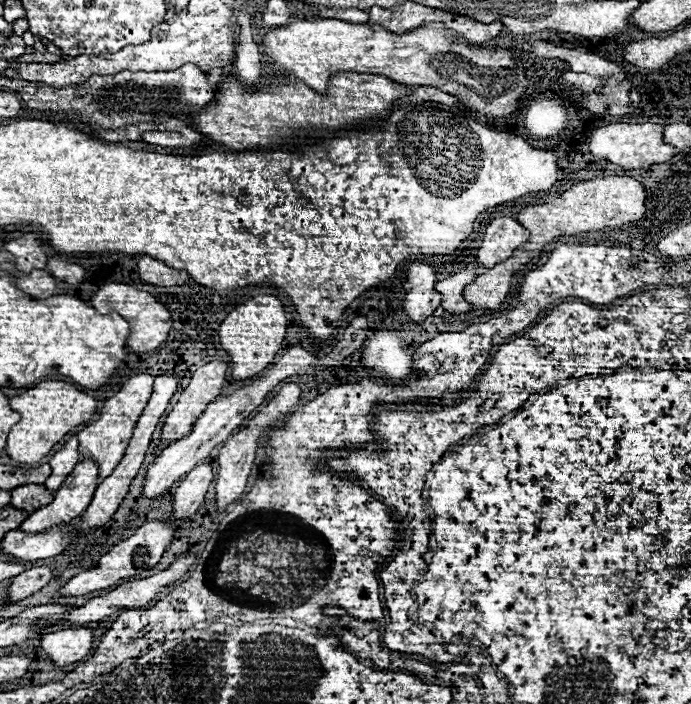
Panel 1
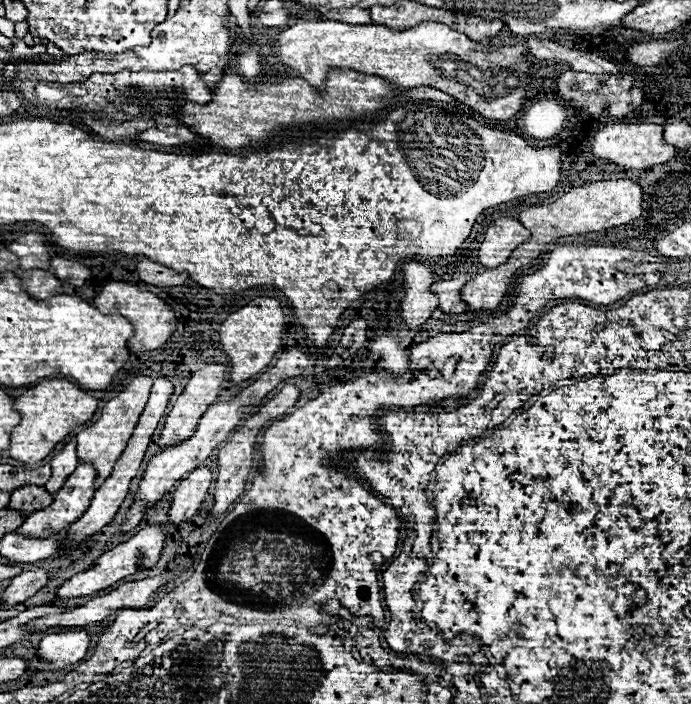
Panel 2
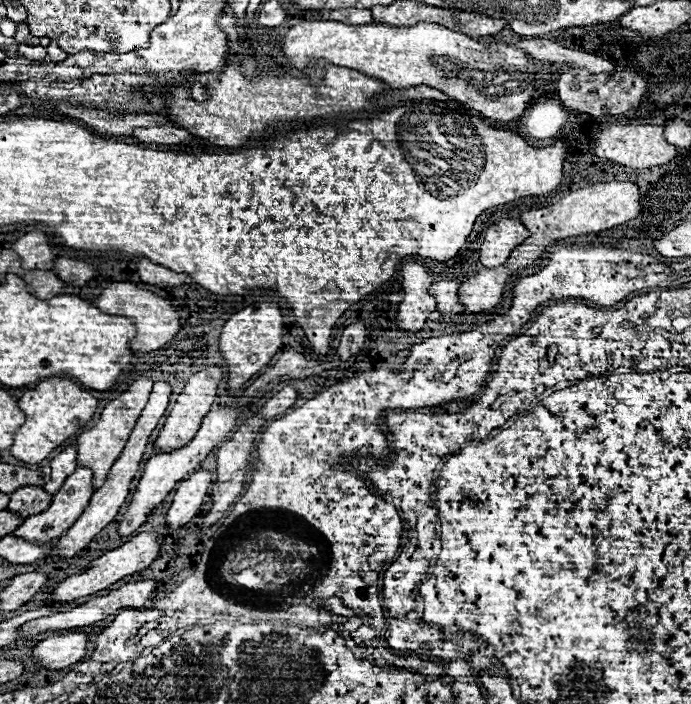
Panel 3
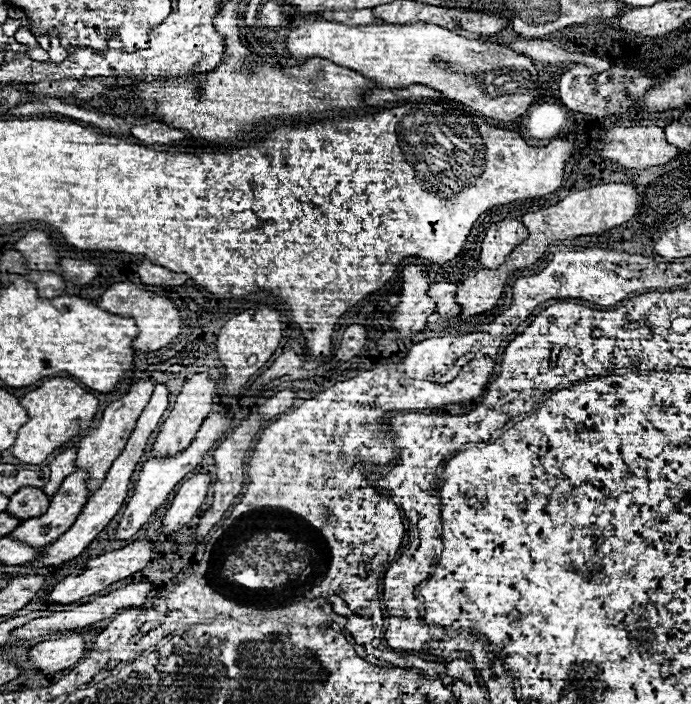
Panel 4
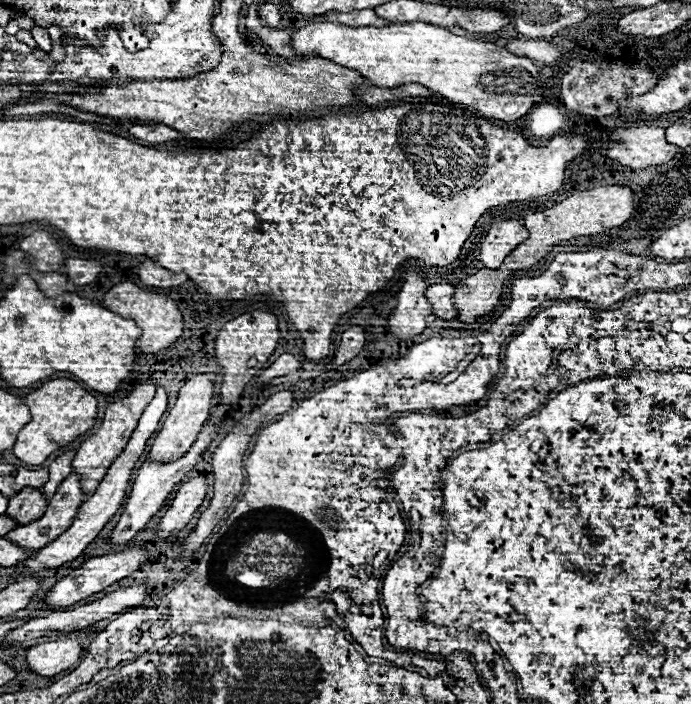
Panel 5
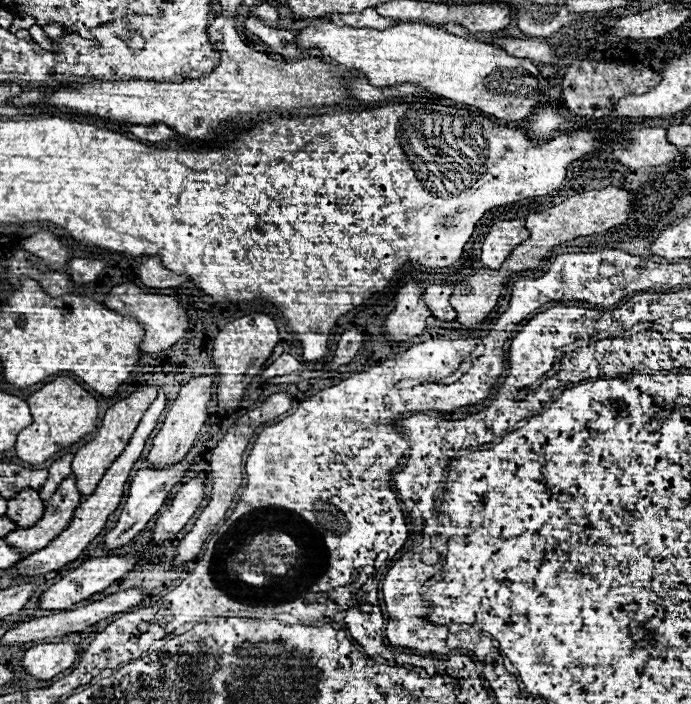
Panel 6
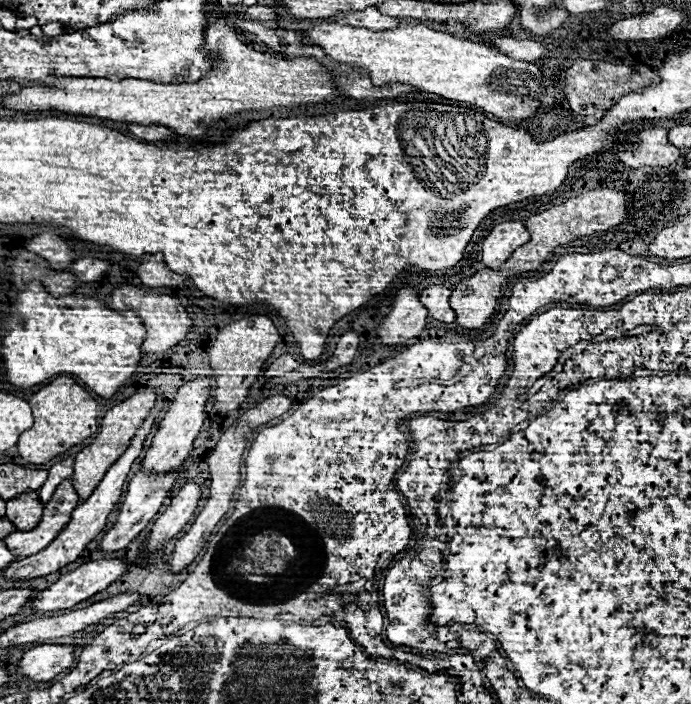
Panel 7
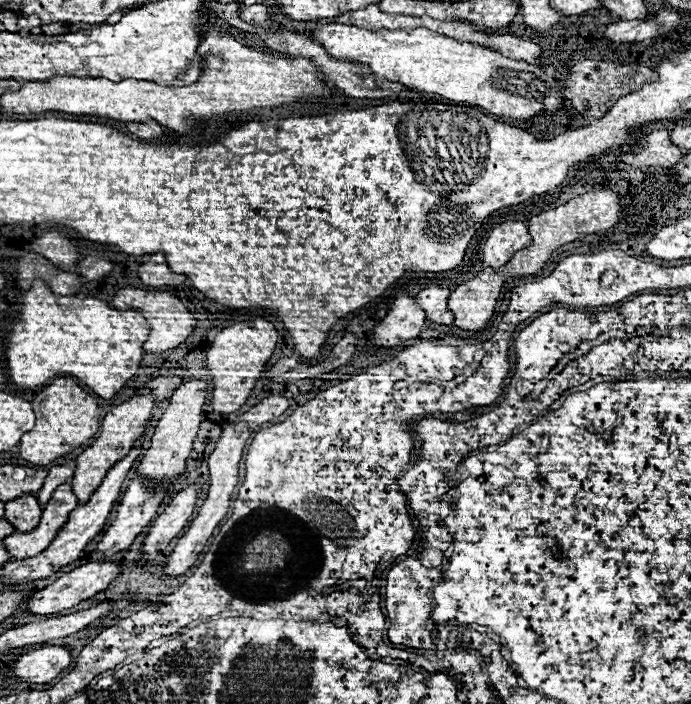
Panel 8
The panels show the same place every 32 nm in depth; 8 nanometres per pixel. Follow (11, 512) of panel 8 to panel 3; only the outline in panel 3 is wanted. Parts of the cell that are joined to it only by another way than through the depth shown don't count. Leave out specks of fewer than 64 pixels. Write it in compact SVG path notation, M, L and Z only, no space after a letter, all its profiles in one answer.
M24 486L18 488L12 496L10 496L10 512L18 512L22 518L32 516L34 512L42 512L42 508L50 506L52 496L44 492L44 488L40 486Z

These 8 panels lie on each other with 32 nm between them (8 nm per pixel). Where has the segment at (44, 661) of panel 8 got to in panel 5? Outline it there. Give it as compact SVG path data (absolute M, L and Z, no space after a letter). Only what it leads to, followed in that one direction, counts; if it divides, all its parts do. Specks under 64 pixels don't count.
M60 638L60 640L42 642L42 644L28 648L26 662L32 672L36 672L44 678L50 678L50 676L70 668L72 664L76 664L80 660L82 652L84 652L84 648L82 648L80 640Z

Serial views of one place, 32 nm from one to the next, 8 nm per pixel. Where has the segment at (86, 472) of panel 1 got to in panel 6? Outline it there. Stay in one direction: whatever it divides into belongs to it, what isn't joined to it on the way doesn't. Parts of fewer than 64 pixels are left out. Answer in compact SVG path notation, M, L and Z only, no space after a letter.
M68 476L56 490L56 494L48 500L44 516L30 528L18 528L10 532L4 540L14 544L14 548L22 548L22 552L34 554L38 548L46 548L54 536L64 532L66 524L74 516L78 504L82 502L82 494L76 488L76 478Z

